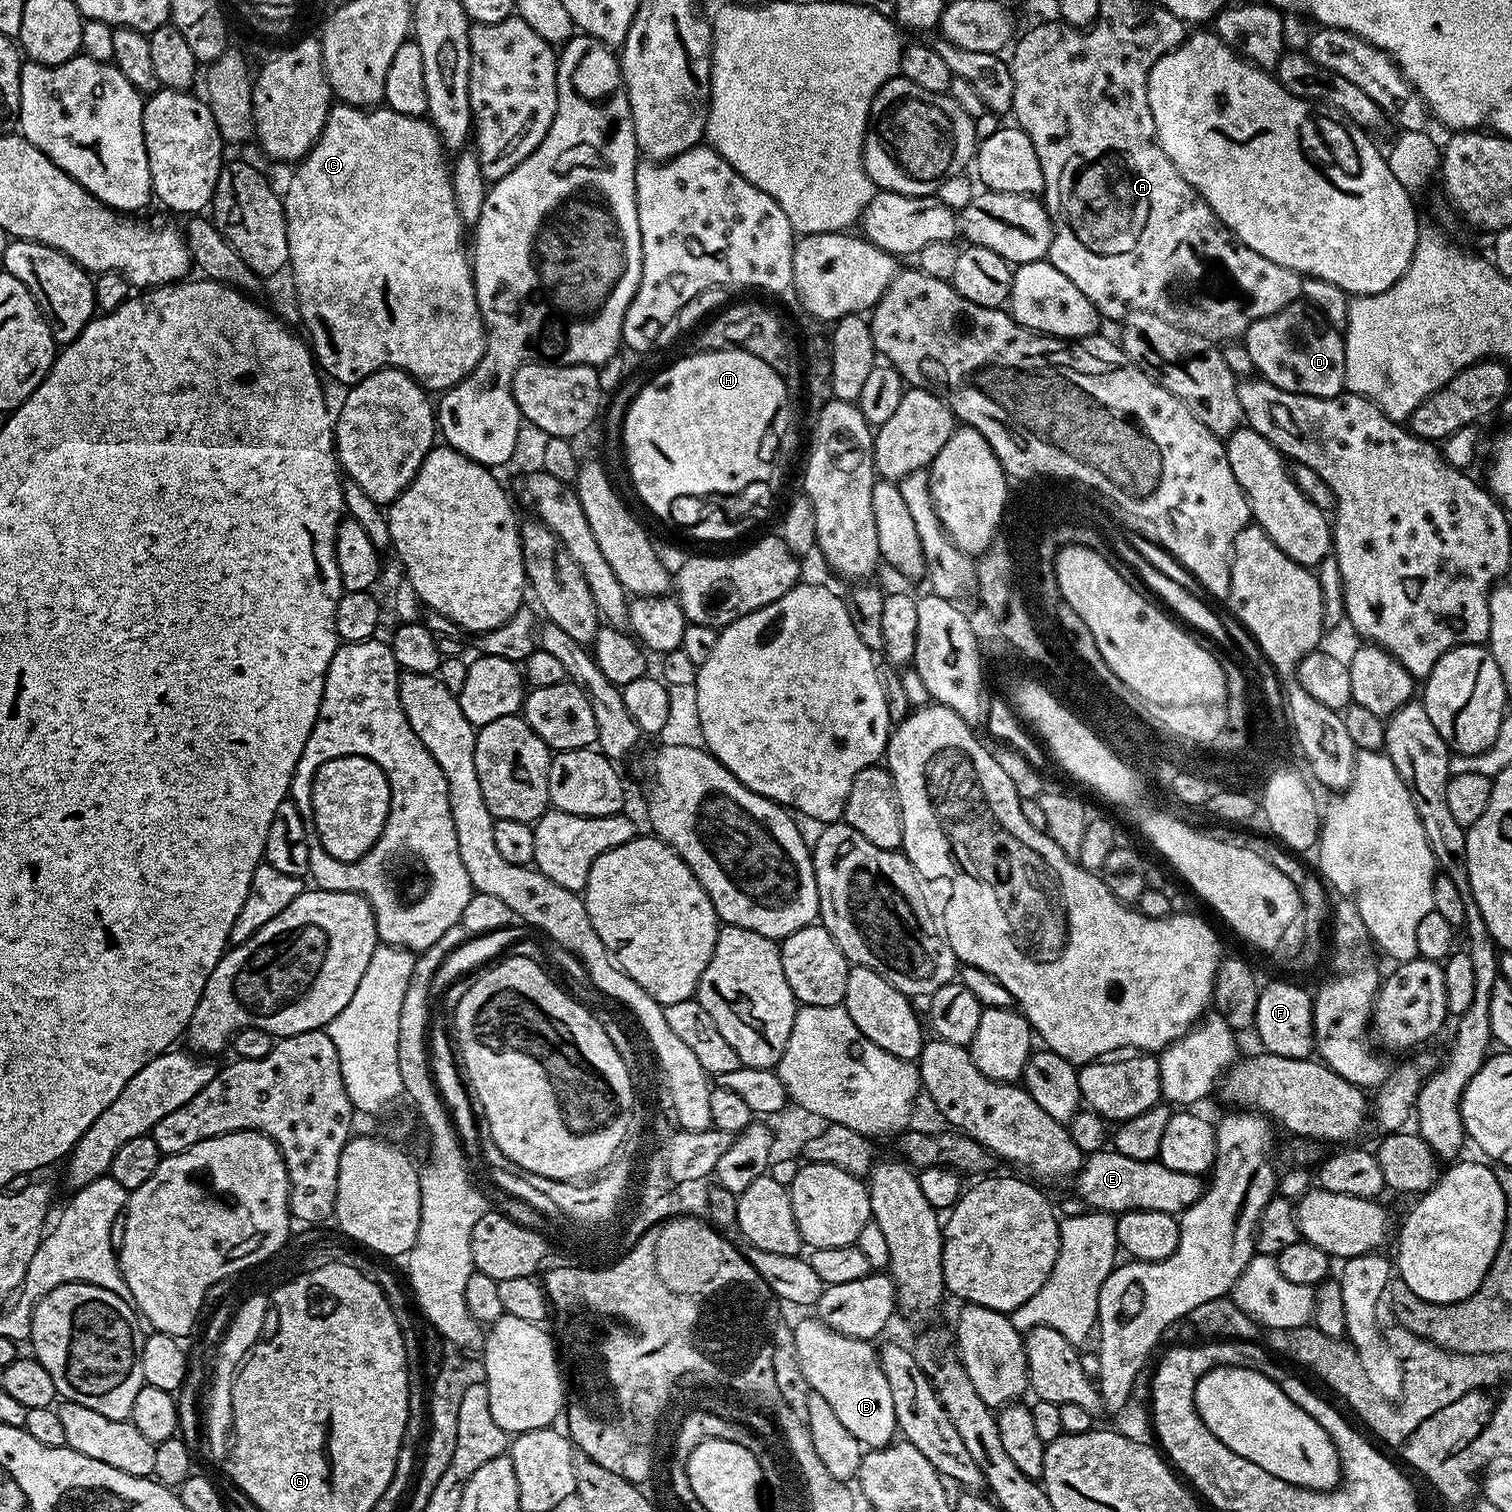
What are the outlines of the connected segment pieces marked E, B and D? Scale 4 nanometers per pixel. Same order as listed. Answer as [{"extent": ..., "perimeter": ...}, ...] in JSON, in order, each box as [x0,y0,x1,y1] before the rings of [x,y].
[{"extent":[1074,1150,1205,1214],"perimeter":[[[1115,1150],[1093,1152],[1074,1177],[1076,1192],[1092,1210],[1119,1214],[1130,1210],[1158,1210],[1179,1214],[1198,1202],[1204,1193],[1205,1181],[1194,1174],[1182,1174],[1182,1170],[1170,1170],[1170,1166],[1161,1164],[1159,1159],[1139,1160],[1126,1158]]]},{"extent":[793,1319,898,1449],"perimeter":[[[823,1319],[795,1321],[793,1327],[794,1344],[797,1346],[798,1365],[802,1368],[811,1391],[822,1394],[826,1402],[834,1410],[834,1415],[846,1425],[846,1430],[858,1438],[861,1446],[869,1449],[884,1448],[897,1439],[898,1429],[894,1418],[894,1398],[890,1395],[890,1386],[886,1382],[886,1374],[882,1374],[882,1366],[877,1349],[867,1340],[850,1338],[846,1334],[836,1332],[824,1323]]]},{"extent":[1242,302,1346,398],"perimeter":[[[1307,302],[1288,304],[1282,310],[1270,314],[1266,318],[1255,320],[1244,332],[1242,343],[1249,351],[1255,371],[1263,379],[1282,390],[1322,398],[1339,396],[1341,392],[1345,391],[1346,354],[1341,329],[1329,324],[1328,319],[1313,304]]]}]

